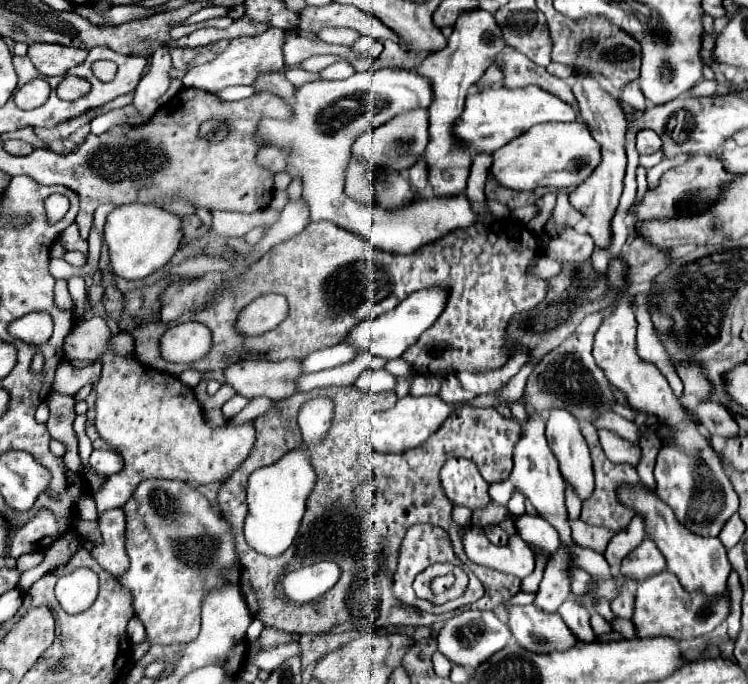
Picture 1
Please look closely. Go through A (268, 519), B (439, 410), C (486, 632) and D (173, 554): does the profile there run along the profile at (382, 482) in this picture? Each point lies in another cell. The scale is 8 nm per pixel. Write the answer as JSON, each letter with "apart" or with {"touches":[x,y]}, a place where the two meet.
{"A":{"touches":[302,516]},"B":{"touches":[407,449]},"C":"apart","D":{"touches":[232,537]}}

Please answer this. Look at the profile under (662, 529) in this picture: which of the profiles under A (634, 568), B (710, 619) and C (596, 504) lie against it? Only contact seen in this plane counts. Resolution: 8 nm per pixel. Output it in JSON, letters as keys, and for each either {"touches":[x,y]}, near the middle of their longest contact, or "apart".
{"A":{"touches":[658,549]},"B":{"touches":[693,591]},"C":{"touches":[620,500]}}

